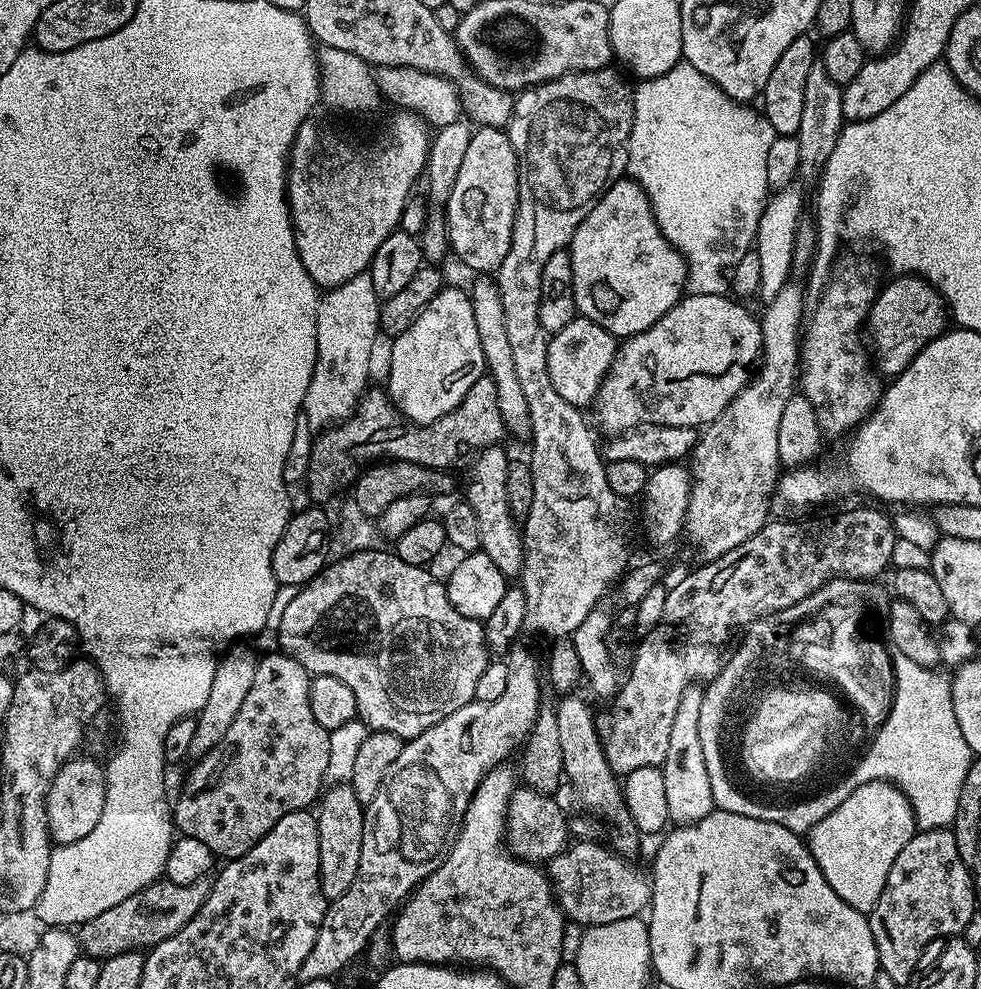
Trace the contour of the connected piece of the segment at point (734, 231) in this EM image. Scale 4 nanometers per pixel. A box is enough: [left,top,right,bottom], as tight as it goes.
[627,62,801,299]

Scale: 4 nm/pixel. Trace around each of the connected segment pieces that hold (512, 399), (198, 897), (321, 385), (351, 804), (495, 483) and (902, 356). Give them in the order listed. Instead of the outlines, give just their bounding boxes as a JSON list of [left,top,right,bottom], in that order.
[[470,274,530,433],[78,878,210,958],[301,271,382,430],[316,782,366,902],[464,445,525,578],[866,274,950,366]]

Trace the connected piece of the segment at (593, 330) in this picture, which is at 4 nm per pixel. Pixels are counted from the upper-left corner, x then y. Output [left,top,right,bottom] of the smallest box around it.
[548,315,618,406]

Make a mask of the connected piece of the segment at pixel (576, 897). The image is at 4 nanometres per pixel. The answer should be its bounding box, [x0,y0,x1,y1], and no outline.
[546,840,653,926]

